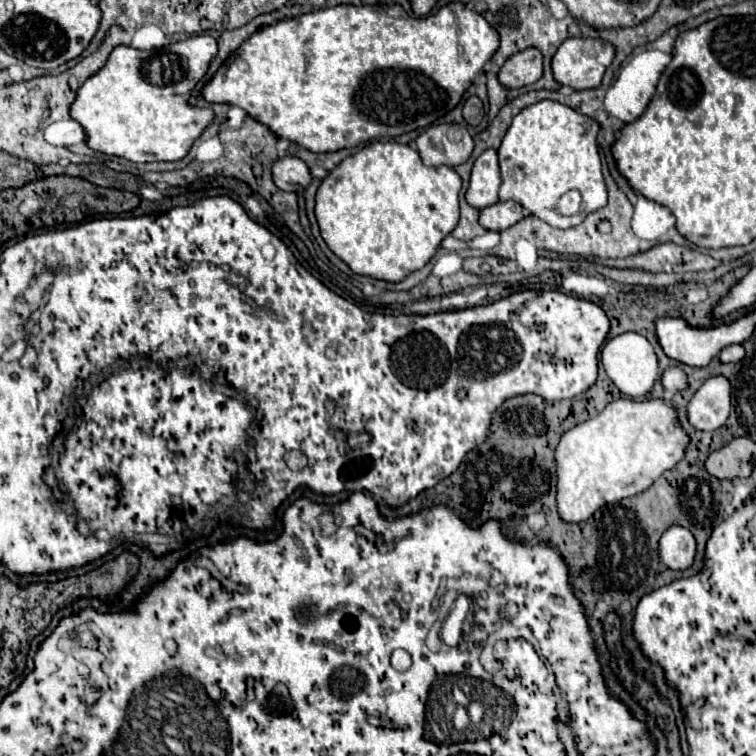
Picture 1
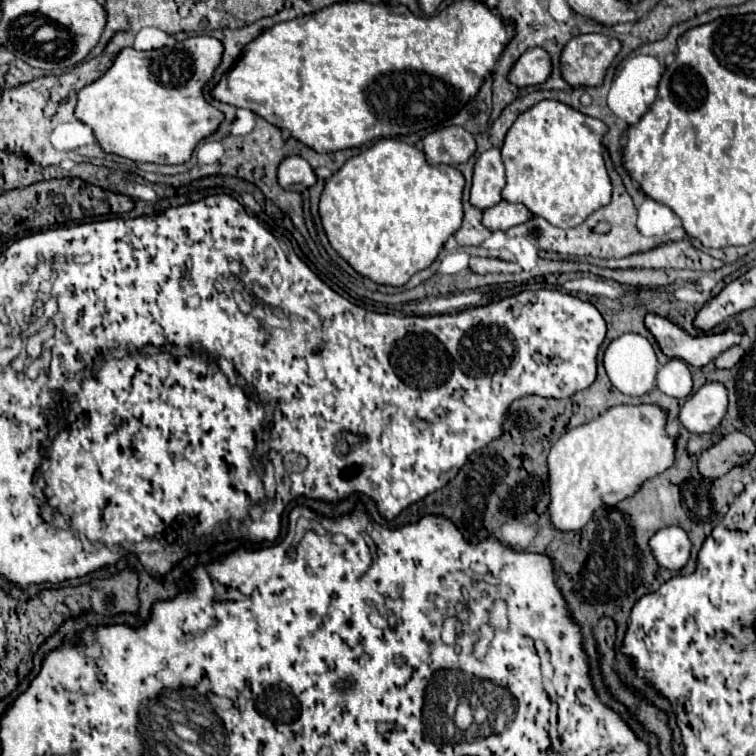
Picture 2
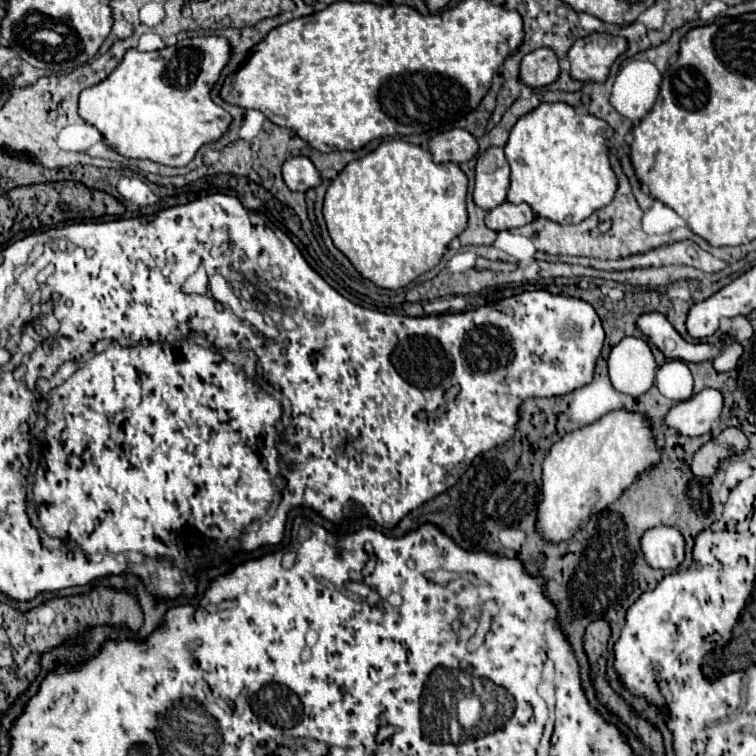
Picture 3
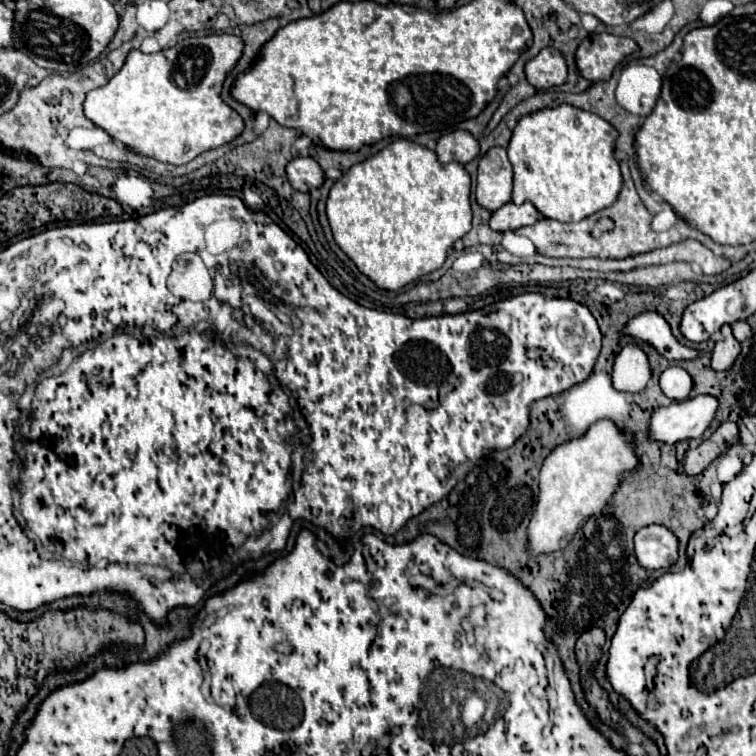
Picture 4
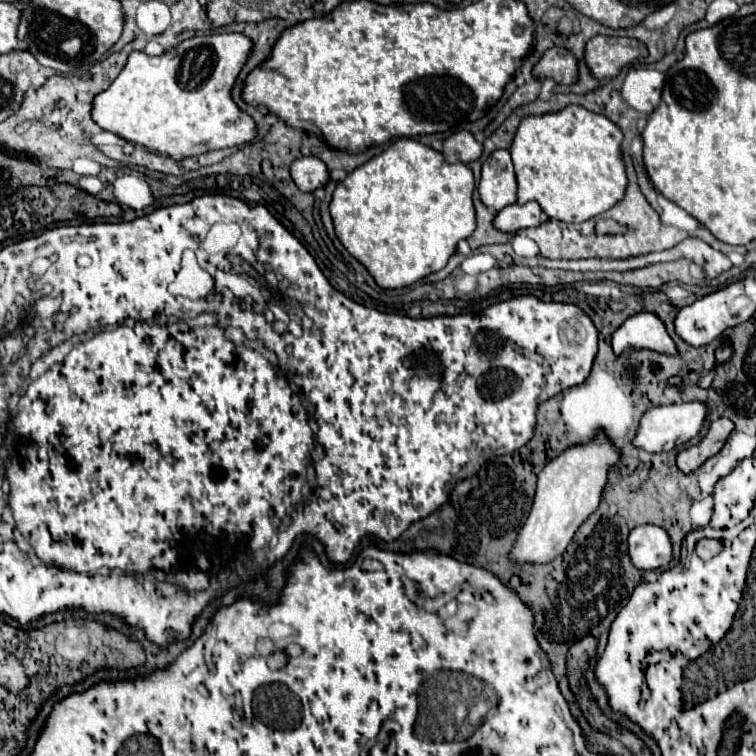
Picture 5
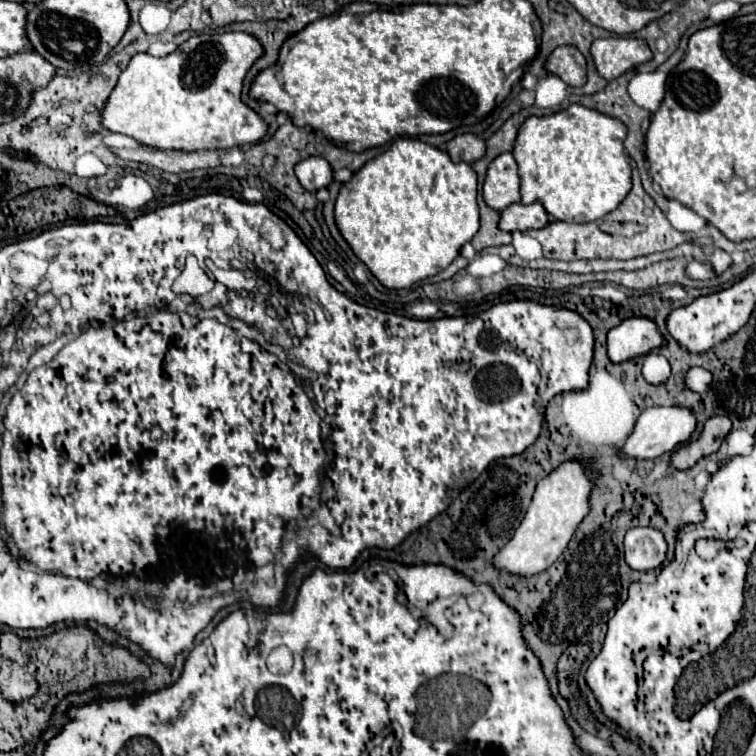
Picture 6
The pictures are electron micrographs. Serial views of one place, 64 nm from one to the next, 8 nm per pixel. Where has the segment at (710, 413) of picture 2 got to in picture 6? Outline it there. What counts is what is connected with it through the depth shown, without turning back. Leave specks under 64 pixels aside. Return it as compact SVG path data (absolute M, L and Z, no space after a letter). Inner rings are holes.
M654 406L654 408L646 408L638 422L636 428L632 432L632 436L626 440L622 454L626 458L656 458L664 452L672 452L676 450L676 446L688 442L688 438L692 436L692 432L696 430L696 414L692 412L692 408L684 408L684 406Z

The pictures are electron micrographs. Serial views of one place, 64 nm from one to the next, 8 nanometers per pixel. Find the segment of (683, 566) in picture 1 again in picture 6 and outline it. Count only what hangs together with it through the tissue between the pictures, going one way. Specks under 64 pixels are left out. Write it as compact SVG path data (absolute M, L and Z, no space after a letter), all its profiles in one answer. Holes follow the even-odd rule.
M630 528L624 538L626 562L632 570L654 570L664 564L668 552L666 538L656 528Z

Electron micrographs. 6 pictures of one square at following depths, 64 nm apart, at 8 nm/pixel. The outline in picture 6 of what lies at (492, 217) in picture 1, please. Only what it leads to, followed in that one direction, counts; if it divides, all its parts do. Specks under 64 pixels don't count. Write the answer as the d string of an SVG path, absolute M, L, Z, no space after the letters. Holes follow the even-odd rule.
M512 204L500 212L500 228L506 232L524 232L532 228L542 228L548 222L548 214L542 204Z

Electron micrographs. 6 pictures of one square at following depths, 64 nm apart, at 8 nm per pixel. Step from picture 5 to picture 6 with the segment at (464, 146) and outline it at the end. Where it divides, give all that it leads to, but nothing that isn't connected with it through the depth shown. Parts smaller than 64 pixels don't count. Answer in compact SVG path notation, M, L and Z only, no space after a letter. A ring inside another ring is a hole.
M464 132L464 134L458 134L454 136L448 146L446 146L446 152L448 156L454 160L454 162L466 162L466 164L472 164L476 160L480 160L486 152L486 146L484 146L484 140L476 138L474 134L470 132Z

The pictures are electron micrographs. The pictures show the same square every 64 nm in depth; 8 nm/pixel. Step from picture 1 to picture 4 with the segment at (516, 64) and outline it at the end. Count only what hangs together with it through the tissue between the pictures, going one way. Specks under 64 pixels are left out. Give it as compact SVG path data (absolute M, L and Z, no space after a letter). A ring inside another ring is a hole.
M556 48L540 50L538 56L528 60L528 64L524 66L526 80L538 90L562 84L566 80L566 70L566 60Z

